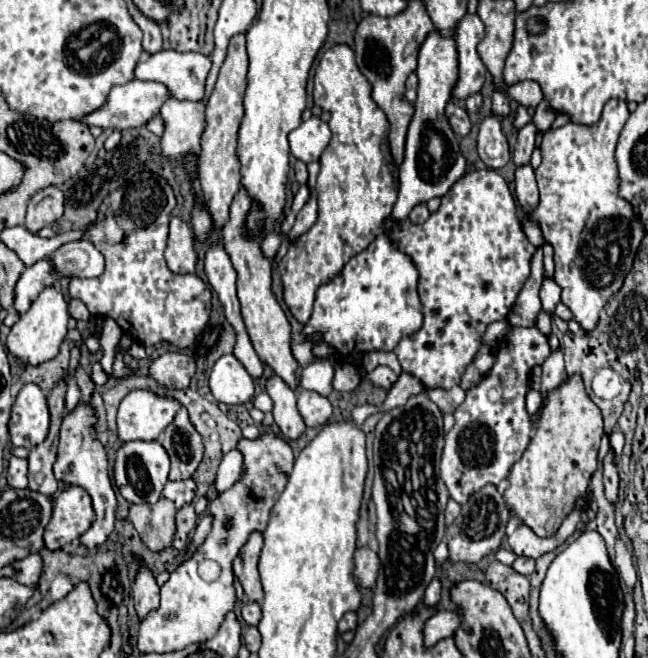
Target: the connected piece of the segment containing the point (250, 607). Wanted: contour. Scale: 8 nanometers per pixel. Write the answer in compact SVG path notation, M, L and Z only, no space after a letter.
M246 603L244 607L242 607L242 617L244 617L244 621L248 623L248 625L258 625L258 621L260 621L260 605L258 603Z

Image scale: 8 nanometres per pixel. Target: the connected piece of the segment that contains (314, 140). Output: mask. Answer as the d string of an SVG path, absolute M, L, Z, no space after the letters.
M310 117L288 135L290 151L304 163L318 161L330 143L330 127L320 117Z

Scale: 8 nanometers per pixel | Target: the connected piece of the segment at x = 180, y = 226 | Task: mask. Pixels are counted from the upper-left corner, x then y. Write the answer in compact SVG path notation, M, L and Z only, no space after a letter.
M180 217L170 219L170 237L164 255L172 273L194 273L198 261L198 255L194 251L194 233Z

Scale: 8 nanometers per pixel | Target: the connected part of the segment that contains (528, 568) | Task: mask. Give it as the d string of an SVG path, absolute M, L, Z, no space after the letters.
M518 557L512 567L514 567L514 571L518 571L522 575L532 575L534 573L534 561L530 557Z

